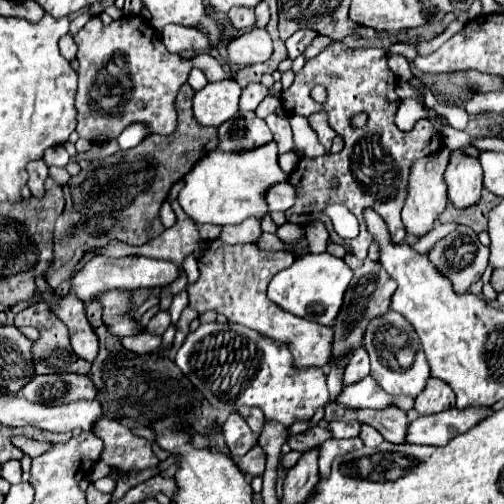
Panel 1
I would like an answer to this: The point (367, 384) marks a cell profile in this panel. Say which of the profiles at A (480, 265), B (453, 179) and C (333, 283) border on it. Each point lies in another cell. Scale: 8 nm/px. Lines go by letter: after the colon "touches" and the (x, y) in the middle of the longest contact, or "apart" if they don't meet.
A: apart
B: apart
C: apart

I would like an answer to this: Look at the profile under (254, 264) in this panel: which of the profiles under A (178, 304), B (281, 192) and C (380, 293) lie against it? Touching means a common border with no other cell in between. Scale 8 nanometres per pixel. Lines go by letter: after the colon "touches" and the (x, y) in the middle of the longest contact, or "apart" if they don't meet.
A: touches (188, 296)
B: apart
C: touches (332, 345)

